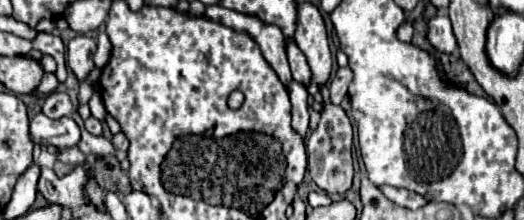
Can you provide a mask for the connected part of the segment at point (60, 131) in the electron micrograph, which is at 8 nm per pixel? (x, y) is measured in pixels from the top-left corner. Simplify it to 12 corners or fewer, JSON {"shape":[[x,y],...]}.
{"shape":[[68,116],[30,120],[30,138],[40,146],[70,148],[80,128]]}

